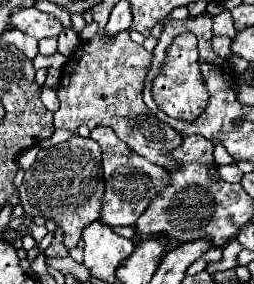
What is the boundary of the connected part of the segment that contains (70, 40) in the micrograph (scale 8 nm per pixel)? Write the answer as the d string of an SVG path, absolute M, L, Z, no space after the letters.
M64 29L62 35L58 35L58 53L64 57L70 57L78 47L78 43L80 43L80 37L72 29Z

